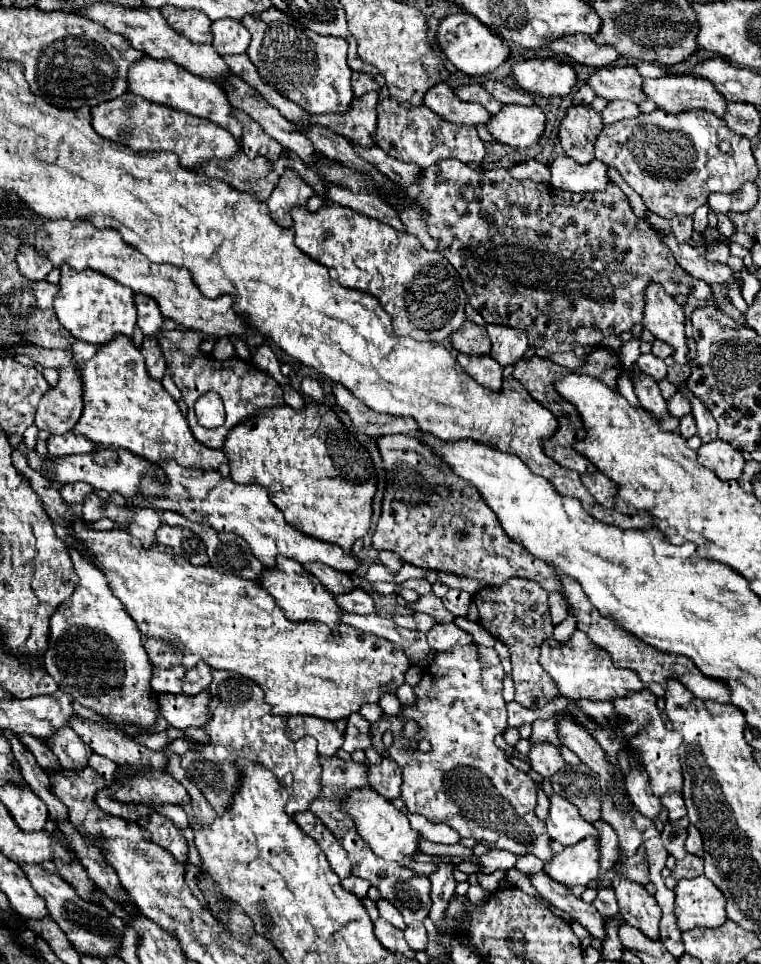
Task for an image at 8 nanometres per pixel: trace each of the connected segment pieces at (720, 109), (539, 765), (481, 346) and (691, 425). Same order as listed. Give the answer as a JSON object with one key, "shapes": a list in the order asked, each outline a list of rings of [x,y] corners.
{"shapes":[[[[664,75],[658,79],[644,79],[644,95],[668,113],[682,113],[690,109],[706,109],[716,117],[724,115],[724,97],[706,79],[690,75]]],[[[548,741],[544,743],[532,743],[528,751],[528,763],[534,771],[538,771],[542,777],[552,777],[556,771],[560,771],[566,761],[560,753],[560,749]]],[[[466,321],[456,333],[452,333],[452,347],[468,355],[488,355],[492,345],[486,327]]],[[[684,415],[684,417],[680,419],[680,435],[682,435],[684,439],[690,439],[694,433],[696,433],[696,423],[694,423],[694,419],[692,419],[690,415]]]]}

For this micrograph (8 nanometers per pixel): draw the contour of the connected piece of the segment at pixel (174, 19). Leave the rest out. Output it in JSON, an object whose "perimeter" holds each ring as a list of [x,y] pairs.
{"perimeter":[[[166,5],[160,11],[166,17],[166,21],[170,23],[170,27],[174,31],[178,31],[180,35],[184,35],[196,43],[212,43],[212,31],[210,31],[212,21],[208,19],[206,13],[182,11],[182,9],[172,7],[172,5]]]}

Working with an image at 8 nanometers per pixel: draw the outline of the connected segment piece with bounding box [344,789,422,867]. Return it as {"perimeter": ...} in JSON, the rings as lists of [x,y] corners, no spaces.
{"perimeter":[[[360,789],[360,791],[352,791],[350,797],[346,797],[346,809],[352,815],[356,829],[360,833],[360,837],[372,847],[372,851],[386,859],[386,861],[394,861],[400,867],[412,867],[414,855],[420,853],[420,833],[414,831],[408,823],[408,817],[398,811],[388,799],[384,799],[382,795],[378,795],[372,789]]]}

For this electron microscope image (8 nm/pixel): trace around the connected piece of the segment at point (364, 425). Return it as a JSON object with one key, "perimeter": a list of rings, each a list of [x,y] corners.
{"perimeter":[[[334,383],[332,393],[336,397],[336,403],[350,415],[354,427],[360,433],[366,433],[370,437],[380,437],[380,435],[390,435],[390,433],[404,433],[404,435],[414,435],[418,431],[418,423],[410,417],[396,417],[388,413],[376,413],[368,409],[362,401],[352,397],[348,389],[340,383]]]}

